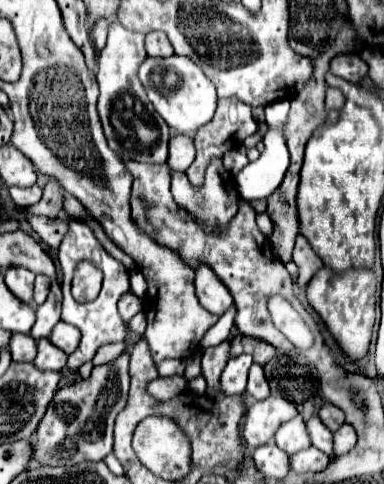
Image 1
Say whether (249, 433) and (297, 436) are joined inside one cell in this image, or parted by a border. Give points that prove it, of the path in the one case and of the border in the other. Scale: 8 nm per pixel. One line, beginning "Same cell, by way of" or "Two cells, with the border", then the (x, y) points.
Two cells, with the border (274, 441), (275, 434), (276, 431), (279, 429), (279, 426), (282, 426), (284, 423), (290, 421), (290, 419), (297, 417), (299, 414)

